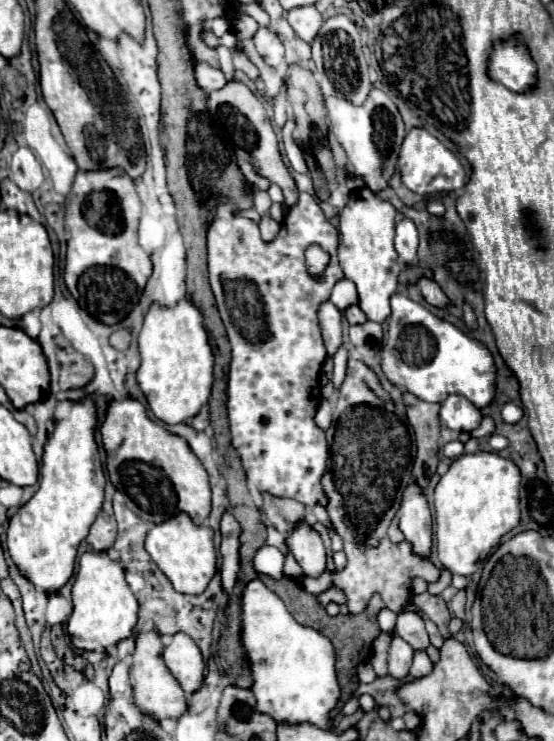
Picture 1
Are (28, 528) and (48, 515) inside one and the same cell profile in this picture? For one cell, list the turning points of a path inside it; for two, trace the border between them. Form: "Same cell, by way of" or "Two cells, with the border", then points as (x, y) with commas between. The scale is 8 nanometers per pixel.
Same cell, by way of (34, 526), (38, 513)

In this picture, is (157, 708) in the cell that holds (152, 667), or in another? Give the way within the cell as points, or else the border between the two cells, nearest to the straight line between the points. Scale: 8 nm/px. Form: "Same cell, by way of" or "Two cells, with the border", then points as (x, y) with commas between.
Same cell, by way of (157, 688)

